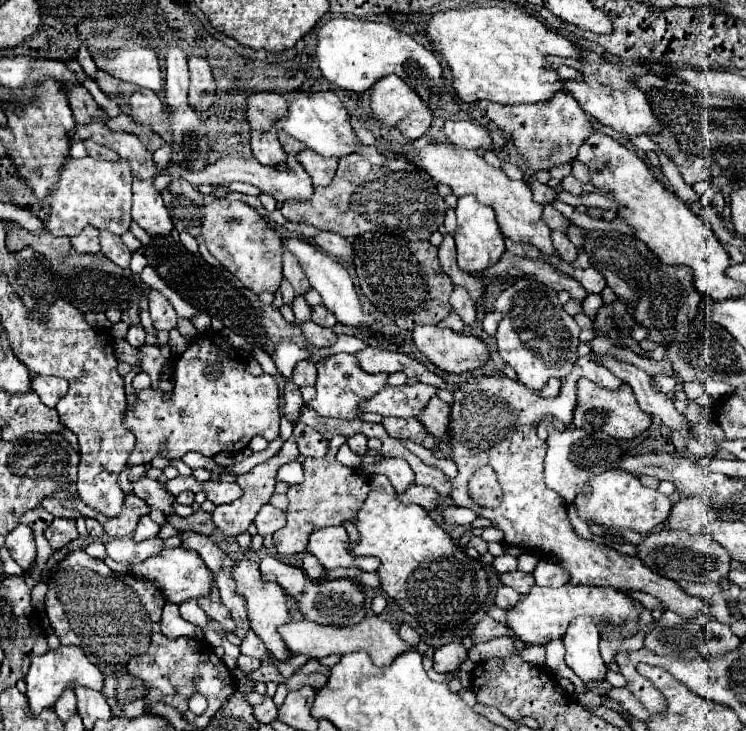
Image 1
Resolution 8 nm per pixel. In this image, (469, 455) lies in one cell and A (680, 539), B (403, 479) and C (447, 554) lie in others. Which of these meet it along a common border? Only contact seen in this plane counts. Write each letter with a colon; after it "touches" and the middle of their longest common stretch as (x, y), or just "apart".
A: touches (655, 571)
B: apart
C: apart

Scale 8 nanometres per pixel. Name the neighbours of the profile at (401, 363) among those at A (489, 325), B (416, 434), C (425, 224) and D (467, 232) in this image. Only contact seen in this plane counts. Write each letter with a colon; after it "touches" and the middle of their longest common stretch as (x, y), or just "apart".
A: apart
B: apart
C: apart
D: apart

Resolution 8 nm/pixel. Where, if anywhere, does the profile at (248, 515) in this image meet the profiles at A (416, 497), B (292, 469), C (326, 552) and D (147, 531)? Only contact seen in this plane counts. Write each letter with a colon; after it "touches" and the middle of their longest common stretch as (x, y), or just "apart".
A: apart
B: touches (281, 466)
C: apart
D: apart

